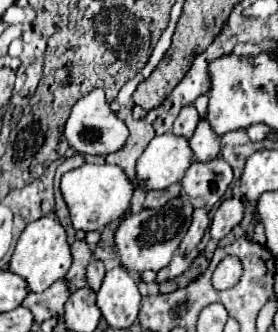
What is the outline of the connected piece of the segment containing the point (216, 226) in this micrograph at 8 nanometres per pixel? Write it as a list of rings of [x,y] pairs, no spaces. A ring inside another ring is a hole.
[[[240,197],[224,199],[212,217],[212,225],[210,225],[212,239],[220,241],[224,235],[230,233],[234,225],[242,221],[242,217],[244,217],[244,199]]]

